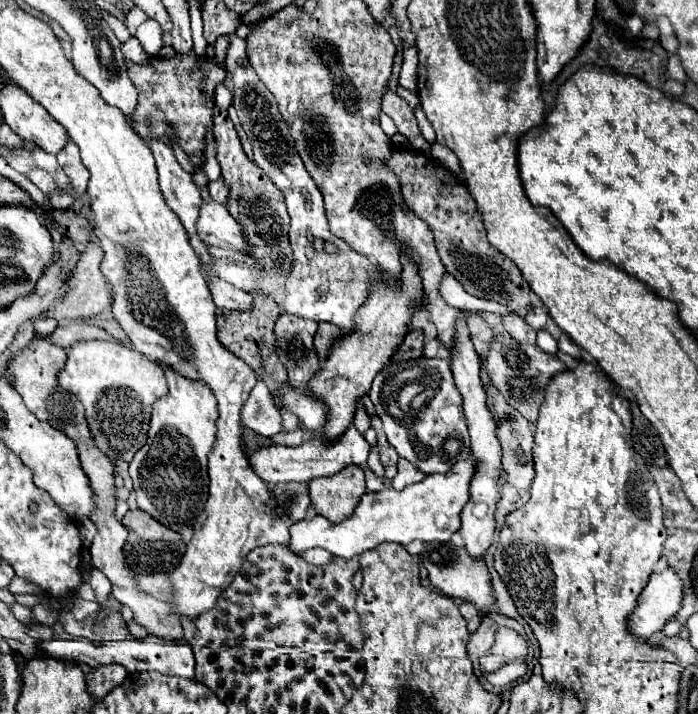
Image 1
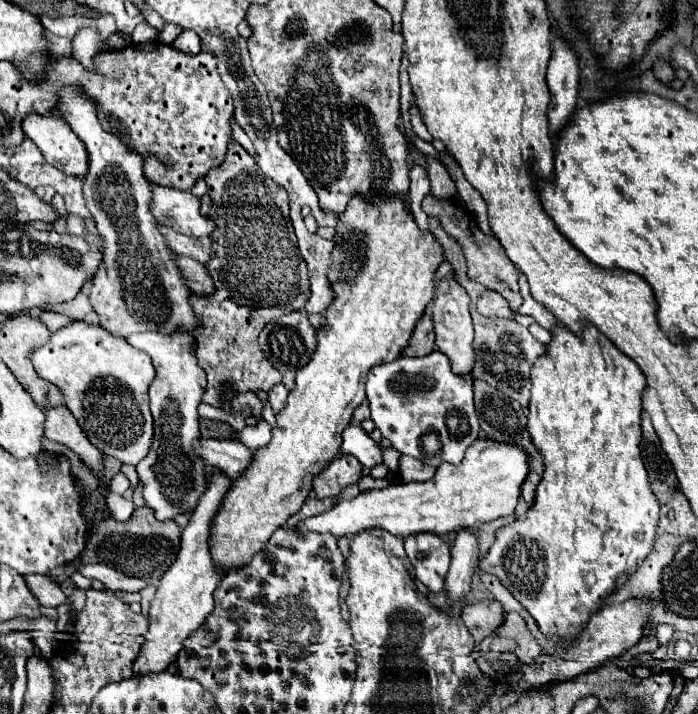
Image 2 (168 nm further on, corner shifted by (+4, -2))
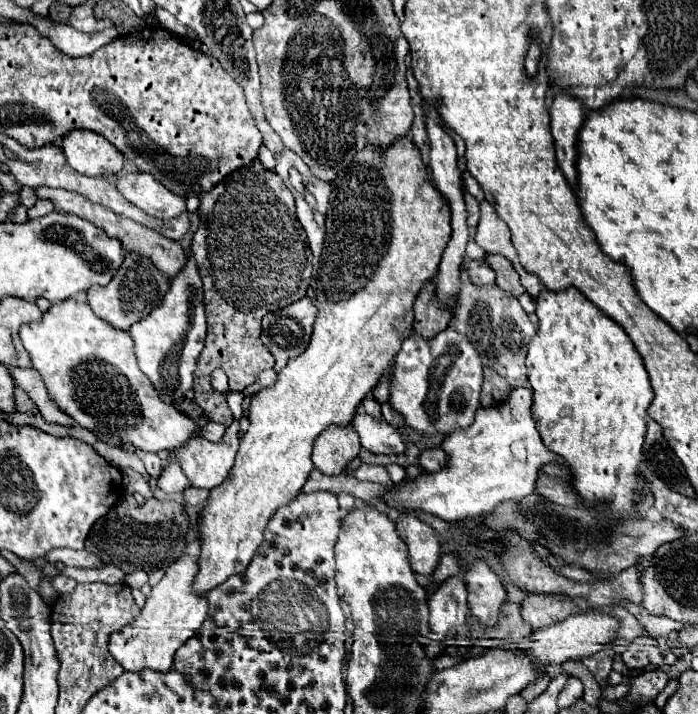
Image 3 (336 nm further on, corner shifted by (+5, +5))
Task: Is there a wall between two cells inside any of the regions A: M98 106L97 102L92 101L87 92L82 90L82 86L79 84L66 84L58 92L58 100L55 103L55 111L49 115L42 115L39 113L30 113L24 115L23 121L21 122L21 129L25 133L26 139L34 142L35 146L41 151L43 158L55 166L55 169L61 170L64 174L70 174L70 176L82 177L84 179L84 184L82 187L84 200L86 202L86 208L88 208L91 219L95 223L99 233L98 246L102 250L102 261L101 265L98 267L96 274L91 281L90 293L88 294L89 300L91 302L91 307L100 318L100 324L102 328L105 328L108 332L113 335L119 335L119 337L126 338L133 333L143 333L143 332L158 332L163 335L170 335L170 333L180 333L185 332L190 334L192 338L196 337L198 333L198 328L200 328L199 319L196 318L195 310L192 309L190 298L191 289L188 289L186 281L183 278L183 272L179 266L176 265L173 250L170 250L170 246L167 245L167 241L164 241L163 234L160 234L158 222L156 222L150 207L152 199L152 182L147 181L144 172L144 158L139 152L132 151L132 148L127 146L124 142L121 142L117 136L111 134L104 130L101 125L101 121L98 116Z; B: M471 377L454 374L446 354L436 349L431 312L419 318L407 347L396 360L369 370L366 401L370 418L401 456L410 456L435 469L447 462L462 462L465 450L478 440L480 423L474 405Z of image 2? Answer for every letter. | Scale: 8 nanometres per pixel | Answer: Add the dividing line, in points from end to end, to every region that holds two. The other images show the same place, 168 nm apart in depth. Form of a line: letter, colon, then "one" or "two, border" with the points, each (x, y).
A: two, border (53, 113), (57, 114), (66, 123), (84, 146), (87, 154), (87, 169), (83, 178)
B: two, border (436, 349), (426, 355), (417, 357), (401, 355)

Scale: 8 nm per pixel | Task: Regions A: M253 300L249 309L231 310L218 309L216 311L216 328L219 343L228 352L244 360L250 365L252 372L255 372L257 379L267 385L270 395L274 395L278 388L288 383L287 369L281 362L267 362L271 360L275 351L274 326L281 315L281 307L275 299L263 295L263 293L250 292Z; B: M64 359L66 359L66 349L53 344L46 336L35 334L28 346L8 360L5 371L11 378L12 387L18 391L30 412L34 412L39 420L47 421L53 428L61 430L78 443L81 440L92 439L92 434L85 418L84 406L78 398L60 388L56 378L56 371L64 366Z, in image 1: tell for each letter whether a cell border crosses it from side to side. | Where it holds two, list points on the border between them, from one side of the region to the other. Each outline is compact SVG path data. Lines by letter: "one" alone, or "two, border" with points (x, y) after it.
A: one
B: one

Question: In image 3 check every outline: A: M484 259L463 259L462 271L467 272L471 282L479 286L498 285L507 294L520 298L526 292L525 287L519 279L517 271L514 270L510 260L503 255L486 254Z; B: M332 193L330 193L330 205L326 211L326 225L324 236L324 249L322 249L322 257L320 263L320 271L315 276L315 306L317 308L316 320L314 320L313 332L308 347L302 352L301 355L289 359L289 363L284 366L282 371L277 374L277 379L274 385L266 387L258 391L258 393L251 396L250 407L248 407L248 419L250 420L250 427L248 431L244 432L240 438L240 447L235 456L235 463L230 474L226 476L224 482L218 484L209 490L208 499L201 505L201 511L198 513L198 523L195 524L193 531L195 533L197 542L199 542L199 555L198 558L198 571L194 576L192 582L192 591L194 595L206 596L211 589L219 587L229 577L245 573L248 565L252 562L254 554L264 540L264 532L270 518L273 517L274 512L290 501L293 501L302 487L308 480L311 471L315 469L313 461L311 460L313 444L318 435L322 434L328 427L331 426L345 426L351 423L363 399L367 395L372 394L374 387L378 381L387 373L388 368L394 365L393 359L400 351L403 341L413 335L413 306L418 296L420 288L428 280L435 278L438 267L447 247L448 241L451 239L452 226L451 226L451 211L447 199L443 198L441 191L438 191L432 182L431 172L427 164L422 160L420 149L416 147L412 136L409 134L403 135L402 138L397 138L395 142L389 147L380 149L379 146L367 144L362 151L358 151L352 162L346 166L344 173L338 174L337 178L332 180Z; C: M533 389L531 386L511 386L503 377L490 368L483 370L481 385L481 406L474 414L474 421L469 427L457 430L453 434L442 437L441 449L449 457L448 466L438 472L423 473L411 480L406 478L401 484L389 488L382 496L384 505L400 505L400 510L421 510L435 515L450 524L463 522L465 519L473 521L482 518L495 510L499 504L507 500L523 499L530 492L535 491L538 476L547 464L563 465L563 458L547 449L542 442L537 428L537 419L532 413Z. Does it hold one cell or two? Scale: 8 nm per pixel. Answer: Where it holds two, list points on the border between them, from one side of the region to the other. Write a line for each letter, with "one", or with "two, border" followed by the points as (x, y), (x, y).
A: two, border (485, 258), (485, 261), (494, 273), (495, 283)
B: one
C: two, border (511, 386), (507, 396), (497, 405), (481, 406)

